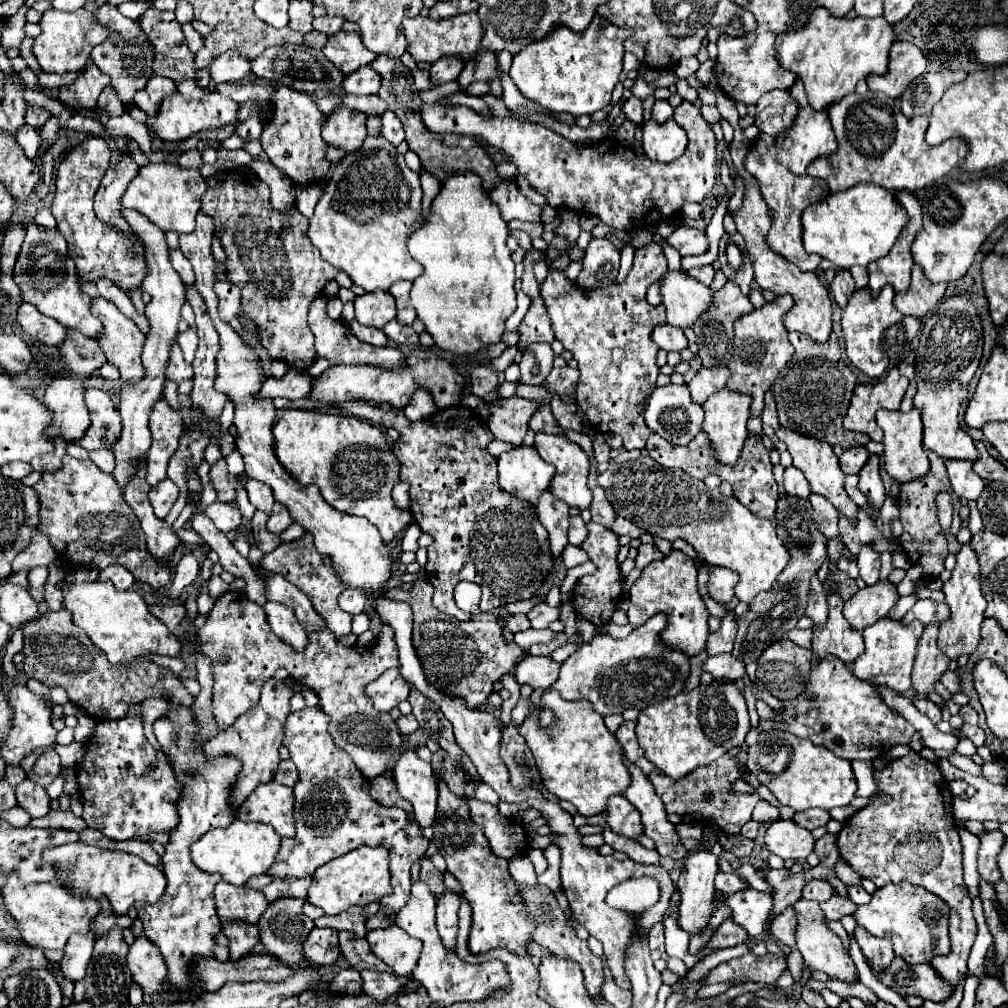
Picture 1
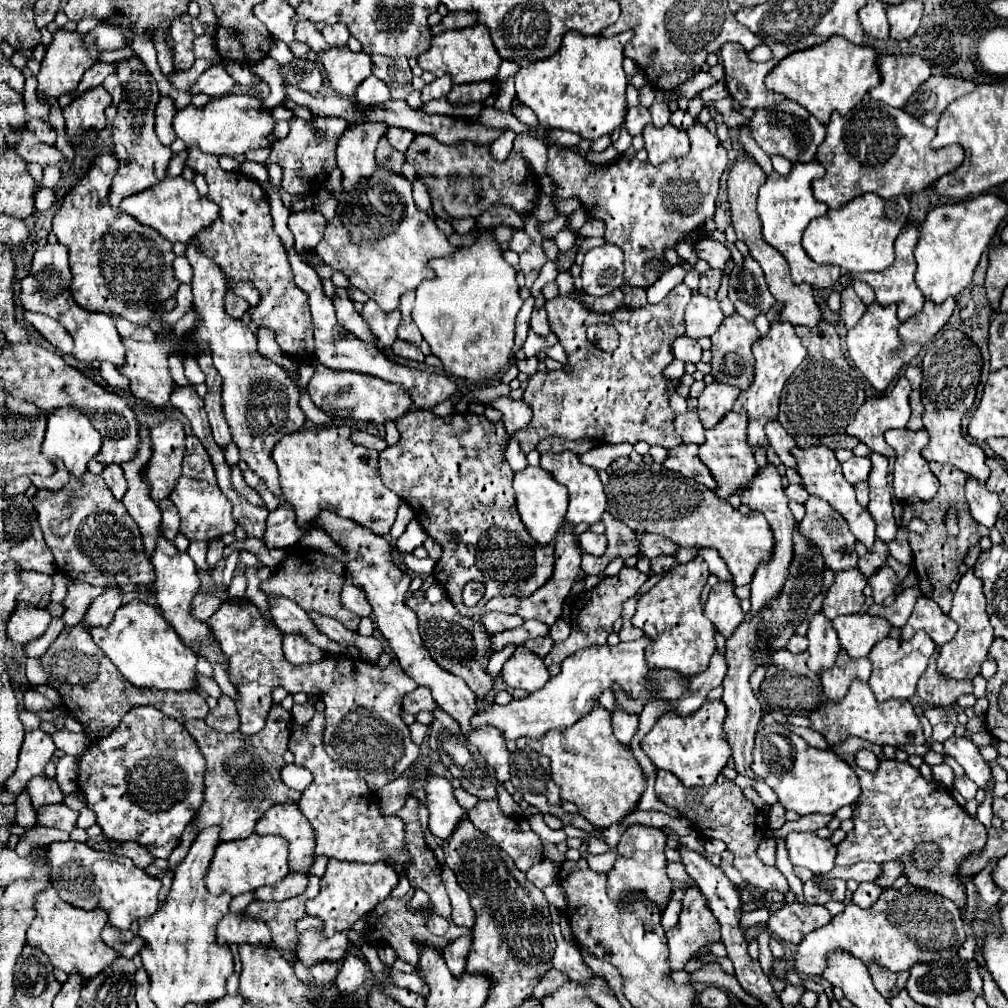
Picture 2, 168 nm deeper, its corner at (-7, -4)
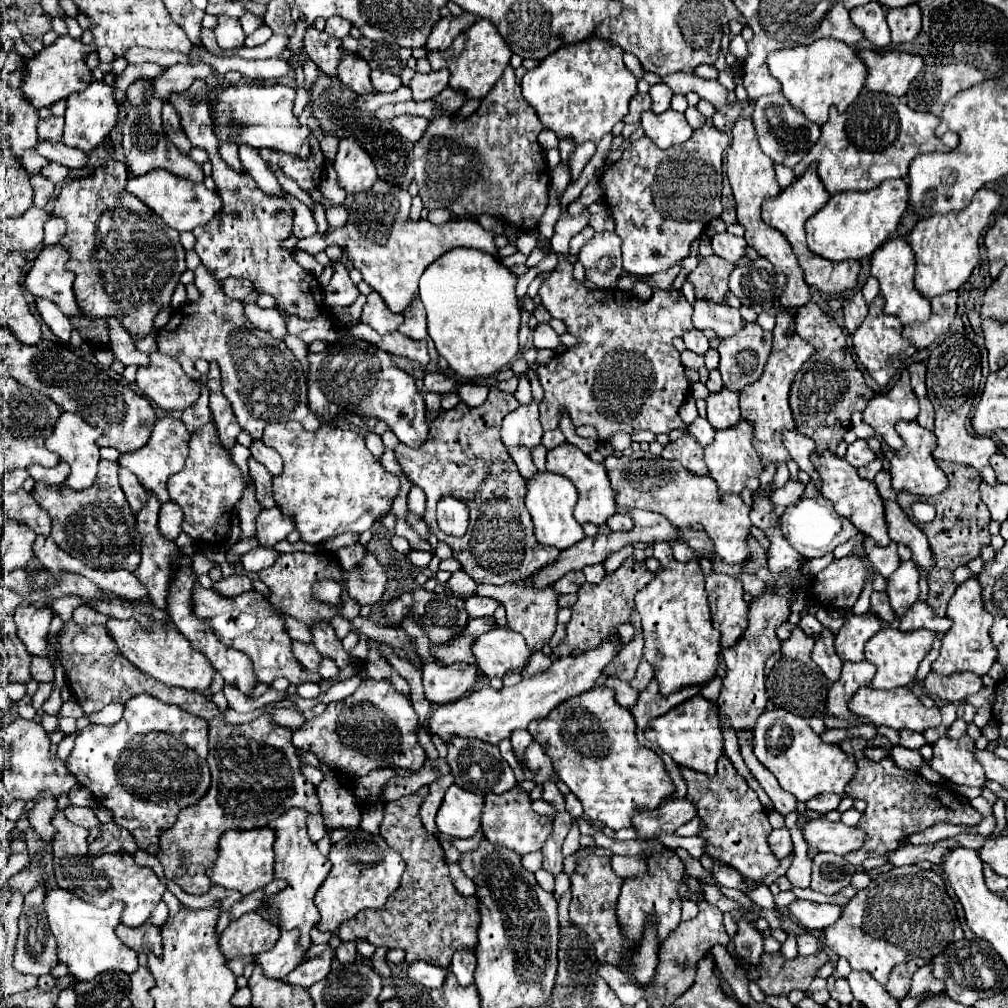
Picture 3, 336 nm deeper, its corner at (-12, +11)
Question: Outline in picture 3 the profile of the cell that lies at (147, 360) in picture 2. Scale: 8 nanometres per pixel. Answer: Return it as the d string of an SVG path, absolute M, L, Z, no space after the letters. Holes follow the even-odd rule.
M164 353L150 357L150 367L140 367L136 385L164 411L184 411L200 397L200 383L186 377L178 361Z

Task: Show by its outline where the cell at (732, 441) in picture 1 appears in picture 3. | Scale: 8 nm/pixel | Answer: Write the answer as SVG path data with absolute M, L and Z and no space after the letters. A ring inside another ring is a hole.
M740 421L738 425L734 425L732 429L722 429L716 431L716 439L712 445L708 445L704 449L704 461L708 465L710 477L716 481L718 485L718 493L726 495L726 493L740 493L746 485L746 481L750 477L758 477L762 473L762 463L760 457L756 453L756 449L752 447L752 425L750 421Z

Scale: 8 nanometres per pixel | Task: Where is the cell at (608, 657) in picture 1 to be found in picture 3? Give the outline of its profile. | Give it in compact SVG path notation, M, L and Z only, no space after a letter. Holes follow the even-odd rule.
M606 639L598 649L586 651L580 657L562 657L554 659L554 663L532 677L522 679L514 687L502 687L492 689L490 685L472 691L468 697L462 697L458 701L440 705L430 721L426 723L426 731L430 735L438 735L442 743L450 745L454 737L466 737L466 739L480 739L490 745L498 745L502 739L508 739L512 731L526 729L532 719L546 717L554 707L558 707L564 699L576 697L596 683L596 679L602 675L604 667L614 659L614 655L620 649L620 639Z

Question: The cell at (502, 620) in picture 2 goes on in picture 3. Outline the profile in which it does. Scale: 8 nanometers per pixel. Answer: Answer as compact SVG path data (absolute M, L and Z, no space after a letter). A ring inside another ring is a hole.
M470 595L464 599L464 607L468 617L488 617L496 611L500 603L490 599L490 597L478 597L478 595Z

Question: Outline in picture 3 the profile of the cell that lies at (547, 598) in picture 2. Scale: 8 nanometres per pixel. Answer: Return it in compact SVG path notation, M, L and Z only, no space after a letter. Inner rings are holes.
M456 571L448 579L448 587L450 587L450 591L454 595L464 595L464 597L468 597L468 595L482 595L482 597L492 597L498 603L502 603L506 607L506 617L508 617L510 629L518 631L526 639L526 645L530 645L530 649L534 649L534 651L540 651L550 641L550 637L556 631L556 611L558 611L556 599L558 599L558 595L550 587L536 591L526 581L500 585L500 587L496 587L496 585L482 585L482 583L476 583L472 577L468 577L464 571Z

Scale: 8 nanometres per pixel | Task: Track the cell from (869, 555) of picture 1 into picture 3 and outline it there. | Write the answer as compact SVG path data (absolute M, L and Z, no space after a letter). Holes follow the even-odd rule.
M902 561L900 567L892 573L892 577L888 577L886 593L890 597L890 605L896 617L906 615L906 609L910 609L914 601L918 601L920 595L918 579L920 579L918 567L914 567L912 561Z

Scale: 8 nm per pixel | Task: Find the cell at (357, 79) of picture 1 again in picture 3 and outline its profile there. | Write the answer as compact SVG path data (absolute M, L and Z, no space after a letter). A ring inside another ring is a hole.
M372 71L372 85L380 93L392 93L402 85L402 81L398 75L384 73L384 71Z

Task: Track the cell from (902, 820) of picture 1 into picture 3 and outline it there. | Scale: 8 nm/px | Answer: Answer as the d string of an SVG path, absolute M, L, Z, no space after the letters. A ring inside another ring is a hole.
M878 735L874 741L846 739L844 743L840 743L840 747L852 753L858 765L858 771L854 773L850 785L846 785L846 795L852 799L866 801L866 811L862 813L862 819L858 823L858 827L866 833L866 841L860 851L846 855L848 863L862 865L862 861L868 857L888 855L898 847L898 837L908 837L908 833L920 833L922 829L940 821L962 825L978 825L982 821L982 815L974 811L968 801L958 795L952 795L942 785L930 785L918 773L898 769L890 757L884 757L880 763L868 759L864 755L866 747L882 747L886 751L892 749L892 743L884 735Z

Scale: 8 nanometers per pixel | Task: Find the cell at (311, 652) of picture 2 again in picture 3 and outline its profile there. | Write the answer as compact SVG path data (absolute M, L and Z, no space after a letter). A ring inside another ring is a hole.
M294 641L294 657L308 671L318 671L320 661L322 661L322 657L314 649L314 645L304 645L304 643L298 643L298 641Z

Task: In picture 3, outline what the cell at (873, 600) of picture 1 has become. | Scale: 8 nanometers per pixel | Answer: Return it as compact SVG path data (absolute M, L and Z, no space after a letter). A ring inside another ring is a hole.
M846 615L846 623L836 635L834 651L842 661L862 661L864 659L864 643L880 631L880 621L868 615Z

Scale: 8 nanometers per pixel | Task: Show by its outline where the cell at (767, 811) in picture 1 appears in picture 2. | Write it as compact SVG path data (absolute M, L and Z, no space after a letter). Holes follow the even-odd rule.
M805 814L795 822L785 822L783 826L775 831L773 835L778 838L785 838L787 834L793 831L797 832L815 832L831 822L833 816L821 816L821 814Z

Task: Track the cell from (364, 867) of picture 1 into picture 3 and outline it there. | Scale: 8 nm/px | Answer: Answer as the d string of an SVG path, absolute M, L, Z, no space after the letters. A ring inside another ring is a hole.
M348 837L332 845L330 855L336 855L336 863L332 865L328 879L316 893L316 905L320 911L320 921L316 927L320 931L336 931L342 921L352 919L358 911L382 907L390 893L398 889L400 877L404 873L404 861L394 849L386 849L384 853L386 855L382 861L370 861L370 847L358 845L354 837Z

